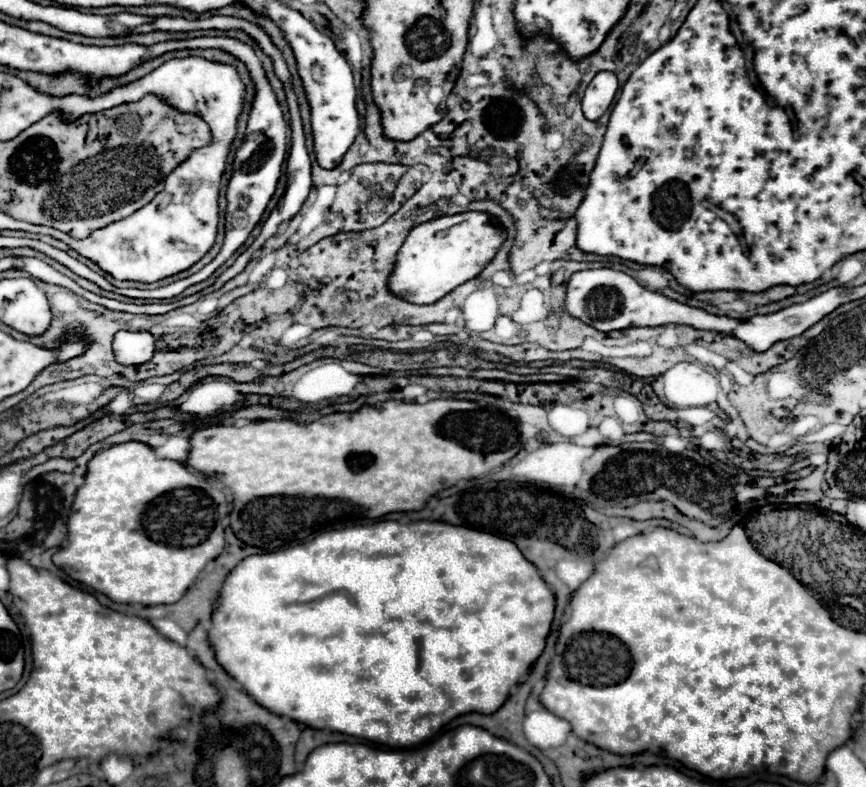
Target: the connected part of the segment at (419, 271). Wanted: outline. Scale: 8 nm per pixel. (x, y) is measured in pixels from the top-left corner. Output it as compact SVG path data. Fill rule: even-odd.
M460 212L422 222L412 228L398 252L388 288L414 304L434 304L456 286L476 278L506 242L506 230L484 212Z

